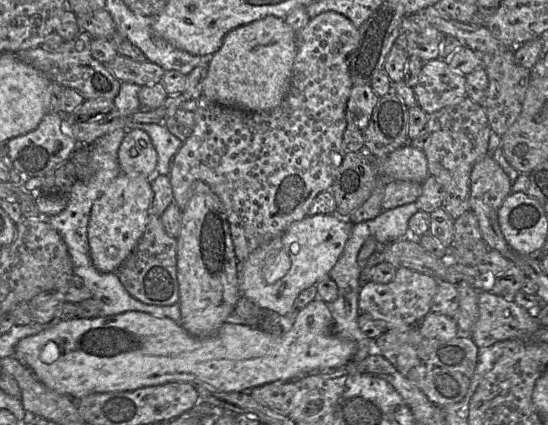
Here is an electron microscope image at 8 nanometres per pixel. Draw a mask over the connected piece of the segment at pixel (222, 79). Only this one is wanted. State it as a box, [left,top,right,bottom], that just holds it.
[202,16,295,113]

